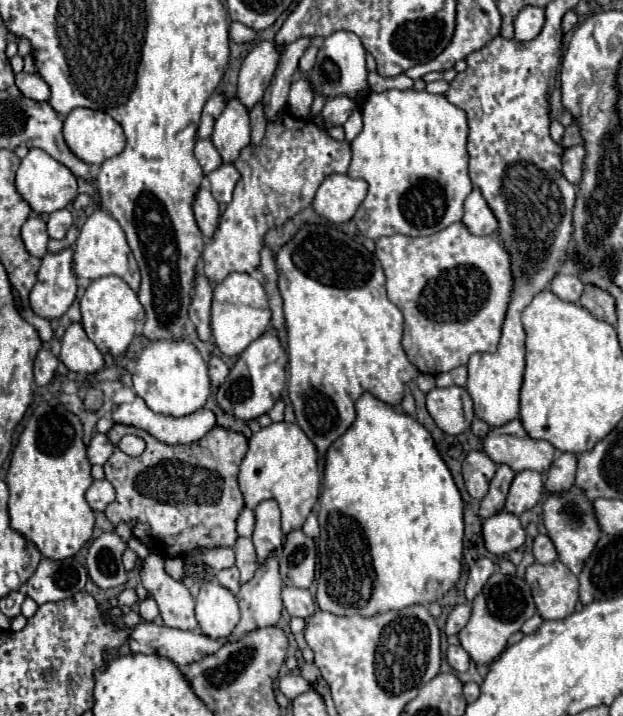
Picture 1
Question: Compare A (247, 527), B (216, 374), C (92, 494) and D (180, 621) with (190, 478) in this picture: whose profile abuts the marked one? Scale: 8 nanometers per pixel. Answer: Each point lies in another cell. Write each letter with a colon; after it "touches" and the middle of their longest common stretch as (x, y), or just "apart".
A: touches (235, 523)
B: apart
C: touches (114, 491)
D: touches (158, 554)

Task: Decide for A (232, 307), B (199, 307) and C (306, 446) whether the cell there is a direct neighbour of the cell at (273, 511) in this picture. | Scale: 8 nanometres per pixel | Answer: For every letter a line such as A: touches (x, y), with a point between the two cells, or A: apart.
A: apart
B: apart
C: touches (280, 512)

